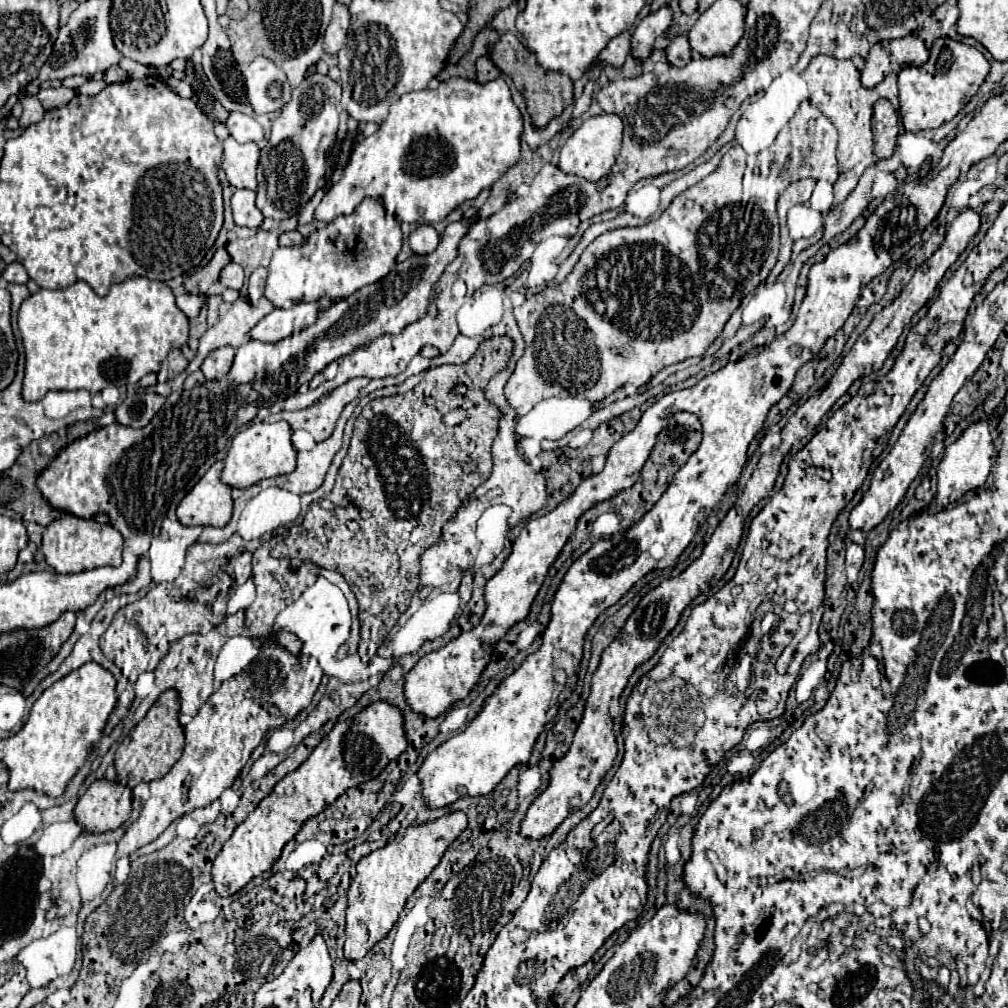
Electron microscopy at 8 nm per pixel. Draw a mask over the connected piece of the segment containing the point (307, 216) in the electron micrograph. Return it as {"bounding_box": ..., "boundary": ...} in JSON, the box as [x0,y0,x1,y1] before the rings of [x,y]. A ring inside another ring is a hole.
{"bounding_box":[298,188,326,225],"boundary":[[[326,188],[318,189],[313,198],[307,203],[305,207],[302,208],[299,216],[298,225],[305,225],[313,220],[314,211],[325,194]]]}

